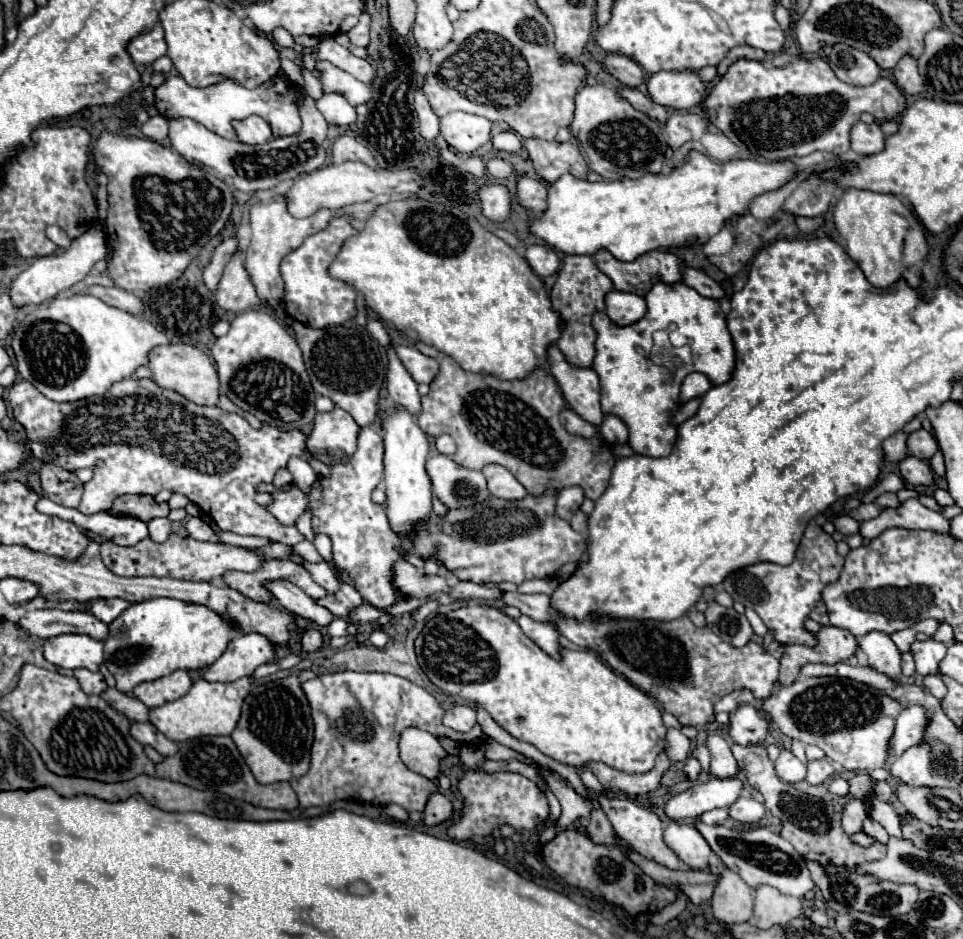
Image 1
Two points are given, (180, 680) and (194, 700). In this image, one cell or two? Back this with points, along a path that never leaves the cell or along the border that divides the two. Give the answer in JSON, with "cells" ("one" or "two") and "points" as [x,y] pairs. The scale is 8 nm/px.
{"cells":"two","points":[[150,709],[163,706],[168,702],[174,702],[174,700],[185,696],[190,691],[194,678]]}

